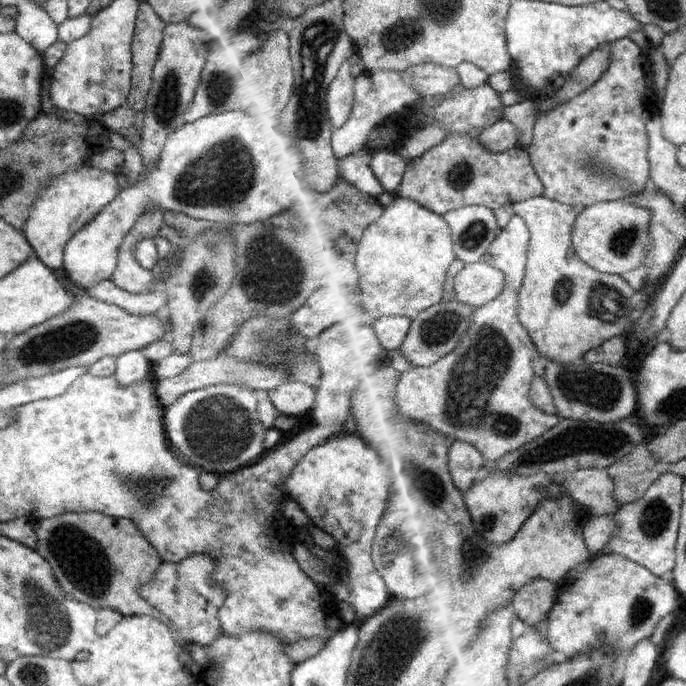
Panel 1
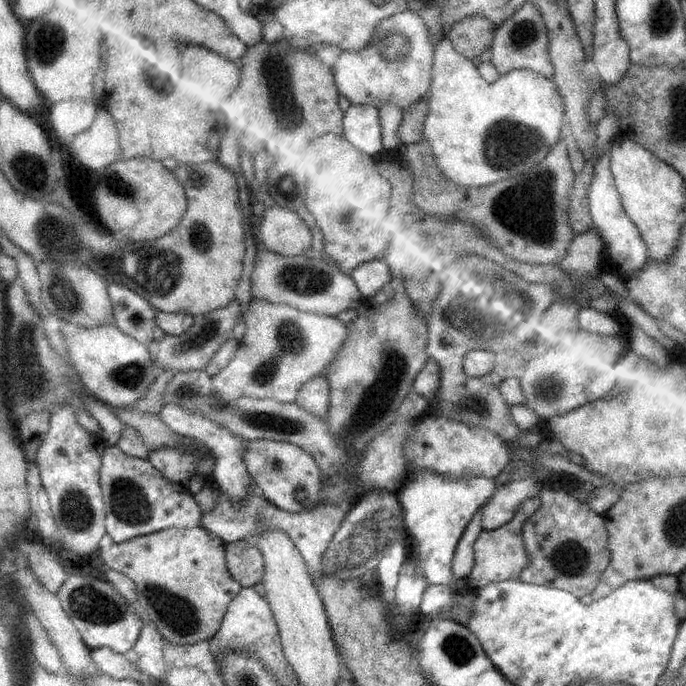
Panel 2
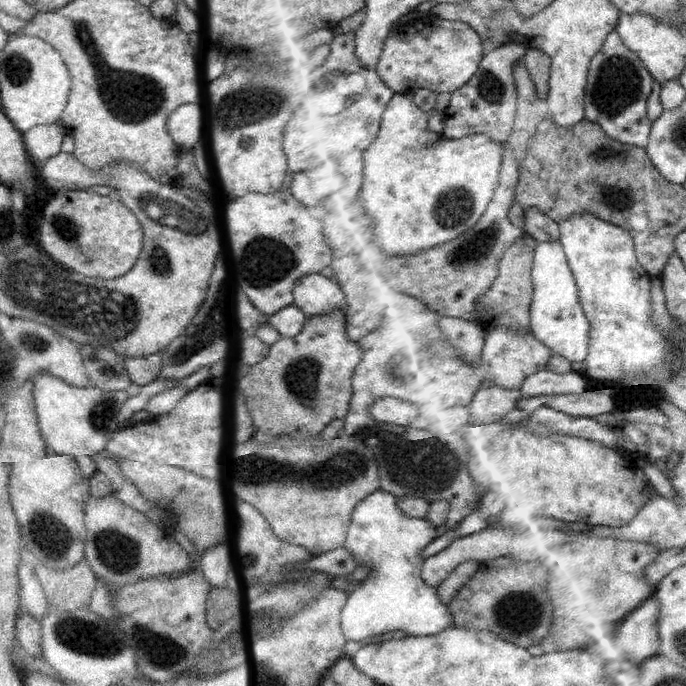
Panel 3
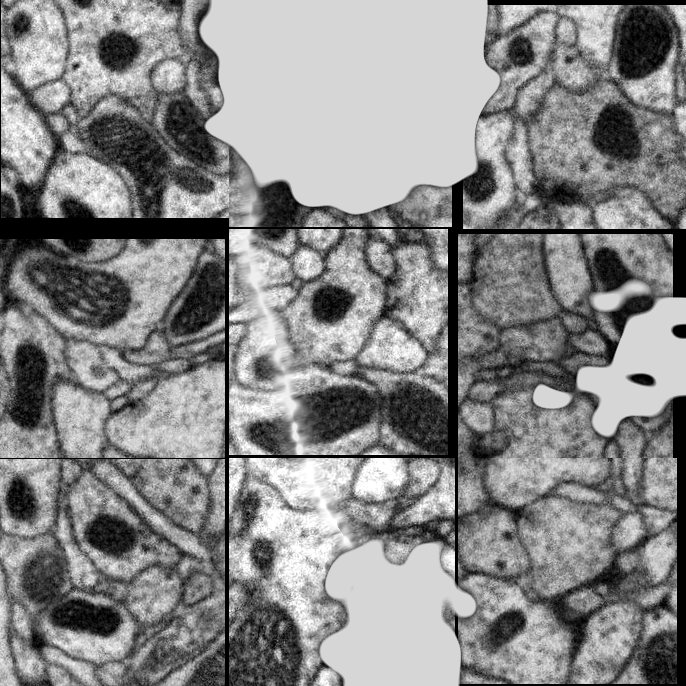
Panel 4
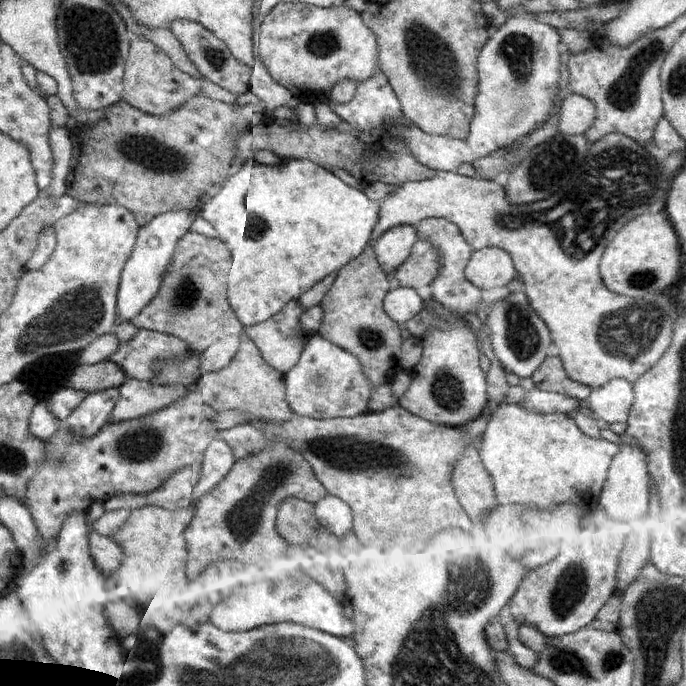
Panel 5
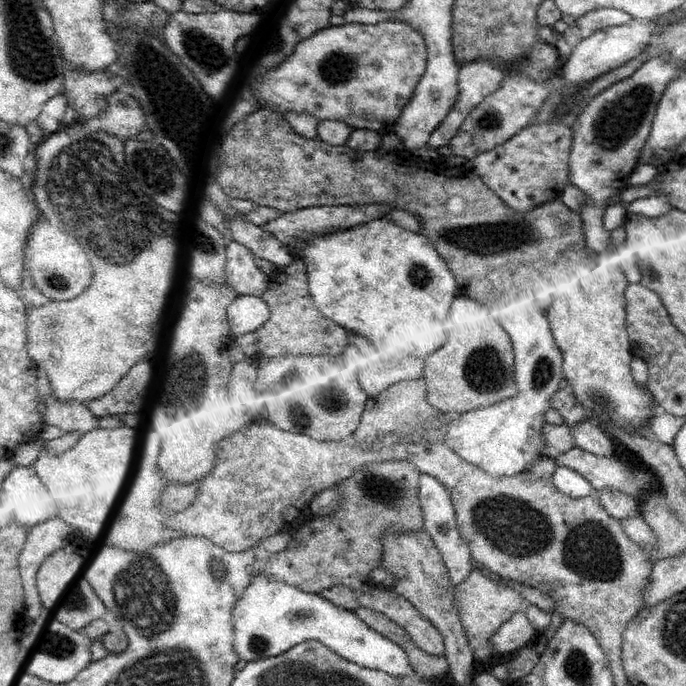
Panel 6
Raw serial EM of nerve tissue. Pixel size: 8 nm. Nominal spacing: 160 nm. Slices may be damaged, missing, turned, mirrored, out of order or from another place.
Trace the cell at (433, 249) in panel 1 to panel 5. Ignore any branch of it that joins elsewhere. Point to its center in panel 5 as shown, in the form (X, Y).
(450, 289)

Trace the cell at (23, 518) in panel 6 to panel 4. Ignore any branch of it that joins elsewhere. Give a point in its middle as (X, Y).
(81, 417)

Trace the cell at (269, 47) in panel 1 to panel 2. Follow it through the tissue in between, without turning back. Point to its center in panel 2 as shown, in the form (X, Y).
(472, 37)

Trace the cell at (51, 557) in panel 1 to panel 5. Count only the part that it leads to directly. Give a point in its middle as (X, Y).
(156, 549)

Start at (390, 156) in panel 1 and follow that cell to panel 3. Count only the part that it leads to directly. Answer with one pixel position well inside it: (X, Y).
(313, 185)

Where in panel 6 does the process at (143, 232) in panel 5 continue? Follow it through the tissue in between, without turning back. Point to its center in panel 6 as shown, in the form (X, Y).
(508, 440)

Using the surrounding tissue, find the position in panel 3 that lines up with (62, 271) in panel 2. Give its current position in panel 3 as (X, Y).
(23, 304)

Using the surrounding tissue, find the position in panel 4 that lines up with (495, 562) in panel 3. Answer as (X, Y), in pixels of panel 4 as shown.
(493, 506)

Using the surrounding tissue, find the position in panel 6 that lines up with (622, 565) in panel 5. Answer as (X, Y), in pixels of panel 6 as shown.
(27, 554)

